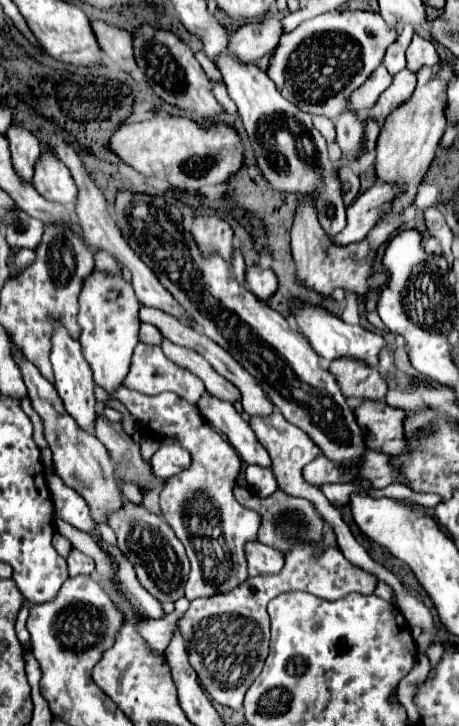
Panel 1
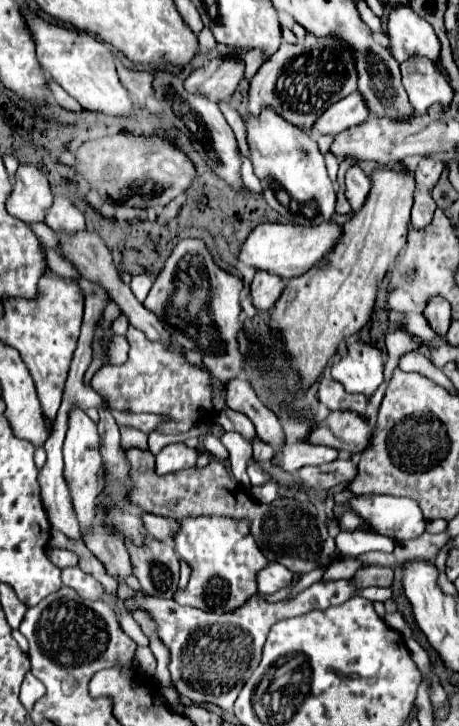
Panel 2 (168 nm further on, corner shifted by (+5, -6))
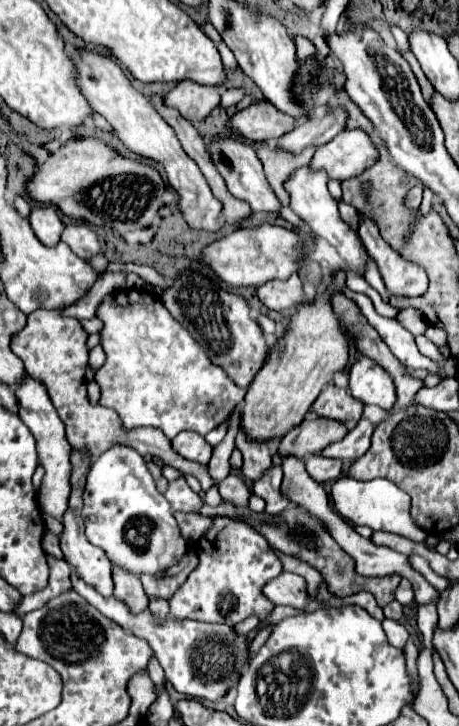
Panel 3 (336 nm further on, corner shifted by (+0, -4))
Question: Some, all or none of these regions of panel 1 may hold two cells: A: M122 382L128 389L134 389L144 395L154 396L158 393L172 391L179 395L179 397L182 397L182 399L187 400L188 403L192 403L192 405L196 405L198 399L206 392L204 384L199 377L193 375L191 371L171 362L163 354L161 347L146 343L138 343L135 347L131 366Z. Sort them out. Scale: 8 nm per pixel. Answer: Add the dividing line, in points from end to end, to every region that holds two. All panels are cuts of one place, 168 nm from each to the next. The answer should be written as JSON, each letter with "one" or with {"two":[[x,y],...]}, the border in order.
{"A":"one"}

